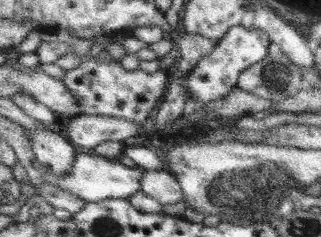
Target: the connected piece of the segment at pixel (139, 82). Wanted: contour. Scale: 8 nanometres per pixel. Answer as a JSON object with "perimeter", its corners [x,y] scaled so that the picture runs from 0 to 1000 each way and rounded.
{"perimeter":[[[312,241],[277,245],[224,295],[206,295],[202,346],[215,384],[243,418],[255,485],[324,485],[389,498],[408,515],[452,523],[486,481],[508,422],[520,409],[533,329],[498,287],[480,312],[452,295],[396,295],[377,266],[321,262]]]}

